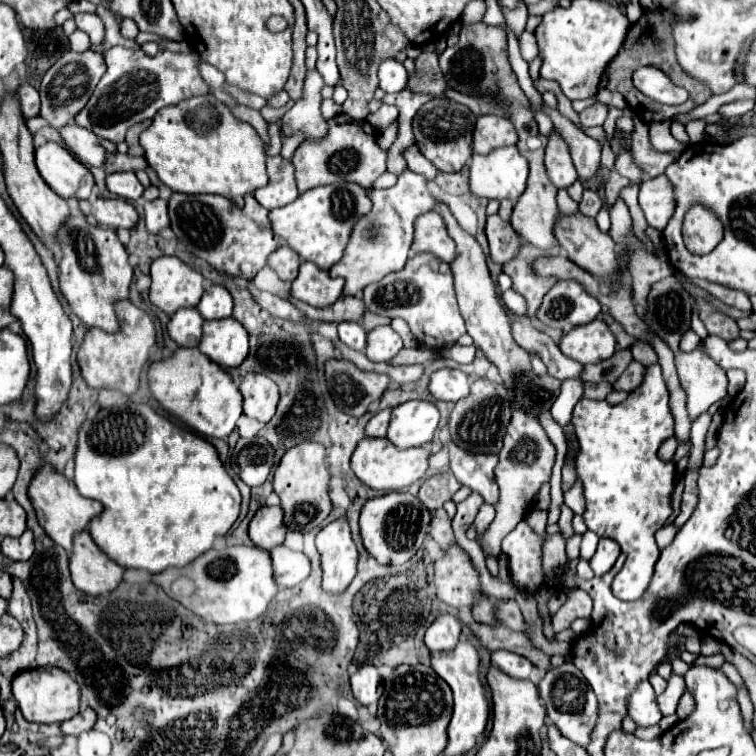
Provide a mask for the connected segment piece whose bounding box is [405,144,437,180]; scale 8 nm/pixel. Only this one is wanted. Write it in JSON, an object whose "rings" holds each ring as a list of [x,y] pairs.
{"rings":[[[413,144],[409,148],[405,148],[405,160],[407,160],[407,168],[421,176],[425,176],[427,180],[435,180],[435,174],[437,174],[437,168],[419,152],[419,148]]]}

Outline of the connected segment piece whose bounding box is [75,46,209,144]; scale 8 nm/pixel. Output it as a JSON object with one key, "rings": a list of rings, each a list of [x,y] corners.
{"rings":[[[113,46],[103,52],[103,58],[107,64],[107,72],[99,80],[83,112],[75,116],[75,122],[83,128],[89,128],[99,138],[107,138],[115,144],[125,140],[125,132],[129,126],[153,118],[157,110],[161,110],[163,106],[179,104],[181,100],[209,92],[209,86],[203,82],[199,74],[197,68],[199,54],[195,50],[193,52],[159,50],[151,58],[141,48],[129,50]]]}

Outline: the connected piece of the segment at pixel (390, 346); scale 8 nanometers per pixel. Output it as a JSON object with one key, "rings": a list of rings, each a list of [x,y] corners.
{"rings":[[[377,326],[367,334],[365,354],[371,362],[389,362],[401,348],[401,336],[391,326]]]}

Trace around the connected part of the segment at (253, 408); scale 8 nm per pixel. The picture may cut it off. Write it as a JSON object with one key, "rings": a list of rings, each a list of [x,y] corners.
{"rings":[[[249,372],[241,378],[239,390],[243,394],[243,414],[249,418],[255,418],[259,422],[269,422],[275,414],[277,402],[279,402],[279,392],[277,392],[277,384],[263,376],[263,374],[255,374]]]}

